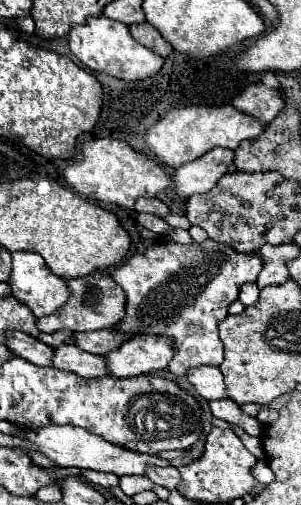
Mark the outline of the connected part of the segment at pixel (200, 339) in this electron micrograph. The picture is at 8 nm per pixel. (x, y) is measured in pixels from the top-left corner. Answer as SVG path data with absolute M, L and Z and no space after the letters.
M214 240L176 244L156 242L146 248L144 254L134 254L120 266L116 266L112 278L126 294L126 316L112 326L120 330L126 340L136 336L164 336L174 344L174 358L168 364L168 372L174 378L188 378L188 372L198 366L220 366L224 360L224 346L218 338L218 324L228 316L228 306L238 300L238 292L246 282L256 282L262 270L262 258L258 254L240 254L228 244Z

